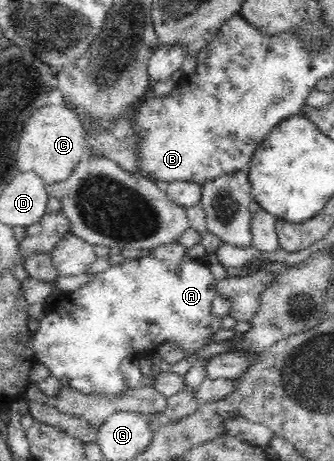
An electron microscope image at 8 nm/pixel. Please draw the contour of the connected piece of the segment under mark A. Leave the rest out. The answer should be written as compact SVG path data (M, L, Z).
M178 241L170 244L162 244L162 246L156 246L154 249L150 249L150 254L137 258L126 258L123 263L119 265L112 265L106 272L98 273L94 276L94 280L91 280L88 284L83 285L78 290L66 294L59 294L56 301L47 308L45 317L36 323L33 323L33 339L32 348L37 360L41 362L51 372L54 378L57 378L62 386L69 386L74 390L79 390L84 394L103 394L103 396L109 396L109 398L118 398L122 396L126 390L131 390L128 382L122 372L120 371L120 364L125 358L135 358L141 356L152 356L156 353L158 346L164 344L164 341L173 340L177 343L177 347L180 347L184 354L193 355L197 353L202 347L209 345L211 342L210 336L214 332L220 330L221 323L220 317L212 314L212 302L218 293L218 281L210 273L210 269L205 266L203 259L192 260L186 256L186 248L182 247Z

